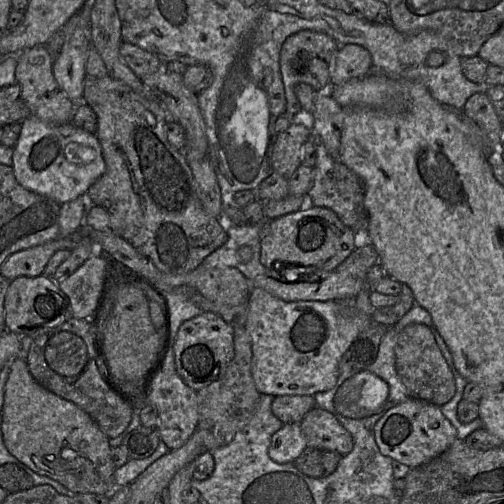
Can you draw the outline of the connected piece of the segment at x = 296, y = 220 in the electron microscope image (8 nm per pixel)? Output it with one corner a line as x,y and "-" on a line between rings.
313,206
313,207
310,207
306,210
299,210
297,212
293,212
293,213
289,213
289,214
286,214
286,215
283,215
283,216
280,216
278,218
275,218
275,219
272,219
272,220
264,220
263,223
260,223
262,225
262,238
261,238
261,251
260,251
260,262
261,264
266,267
267,269
269,270
273,270
273,271
277,271
277,268
280,266
281,269
280,271
283,271
283,270
292,270
292,269
295,269
297,271
299,271
299,267
301,265
304,265
307,269
309,268
312,268
312,266
315,266
315,265
319,265
319,268
318,269
312,269
312,271
314,270
322,270
322,271
335,271
335,269
355,250
355,248
357,247
356,246
356,235
354,234
354,232
352,231
352,229
350,229
349,227
345,226
341,220
338,218
338,216
330,209
328,208
324,208
324,207
317,207
317,206

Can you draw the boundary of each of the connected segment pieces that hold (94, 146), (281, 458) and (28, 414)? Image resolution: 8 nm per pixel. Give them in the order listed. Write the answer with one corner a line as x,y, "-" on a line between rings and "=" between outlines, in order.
34,115
21,123
12,159
15,179
22,187
59,204
85,197
90,186
106,170
96,134
89,133
72,122
53,125
=
299,423
284,424
270,440
268,455
274,462
294,463
307,447
=
15,358
10,367
4,389
1,429
3,442
10,454
37,474
59,482
73,494
95,493
110,496
116,488
116,468
111,459
109,438
84,410
41,386
31,375
24,358

